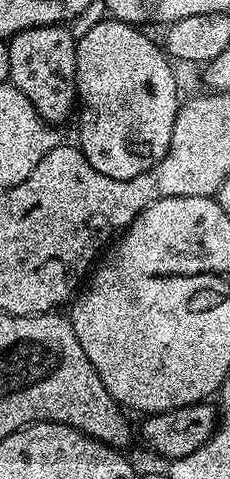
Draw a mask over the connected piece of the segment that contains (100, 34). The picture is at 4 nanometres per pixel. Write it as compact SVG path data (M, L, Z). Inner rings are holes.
M105 17L105 22L96 22L83 35L82 33L76 39L76 92L78 95L78 118L80 114L80 142L78 149L80 153L90 160L102 176L114 176L114 180L130 180L150 168L154 168L166 156L170 148L170 136L174 132L174 120L178 109L178 97L176 98L176 78L172 75L173 63L166 57L165 51L159 45L156 46L143 34L143 29L137 28L131 22L120 22L117 18Z

